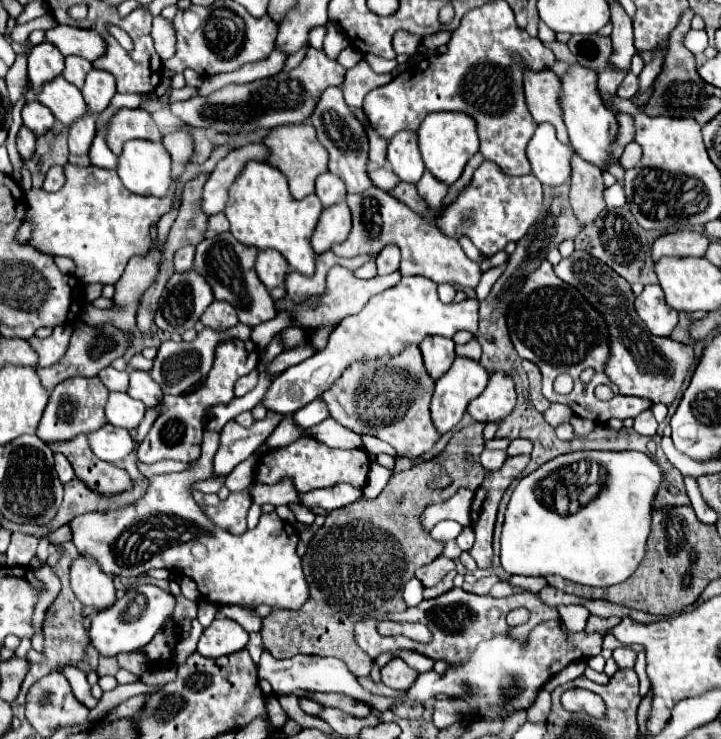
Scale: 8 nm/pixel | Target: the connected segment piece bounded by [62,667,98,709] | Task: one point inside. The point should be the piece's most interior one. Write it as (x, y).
(77, 677)

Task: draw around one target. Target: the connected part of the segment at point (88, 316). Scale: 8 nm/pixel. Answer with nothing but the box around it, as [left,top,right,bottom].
[82,247,162,333]

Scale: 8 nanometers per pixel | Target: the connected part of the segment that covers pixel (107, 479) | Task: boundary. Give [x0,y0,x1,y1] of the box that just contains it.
[48,435,132,495]

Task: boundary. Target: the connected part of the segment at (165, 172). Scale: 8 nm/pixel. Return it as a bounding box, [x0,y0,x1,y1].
[118,141,170,195]

